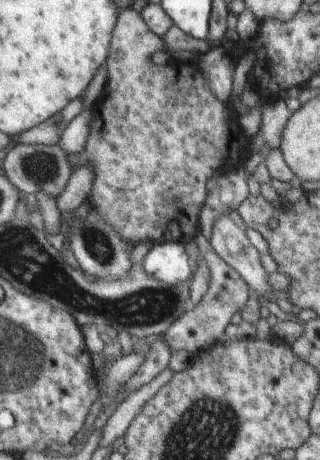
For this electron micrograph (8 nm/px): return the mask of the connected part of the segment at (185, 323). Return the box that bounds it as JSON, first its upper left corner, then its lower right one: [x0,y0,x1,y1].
[163,233,249,356]

